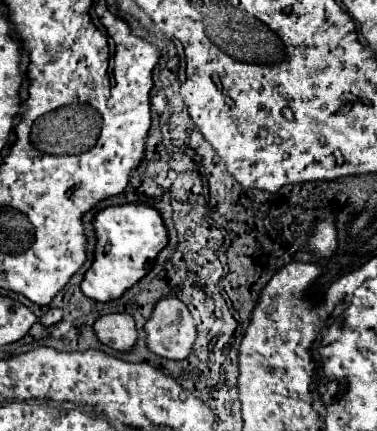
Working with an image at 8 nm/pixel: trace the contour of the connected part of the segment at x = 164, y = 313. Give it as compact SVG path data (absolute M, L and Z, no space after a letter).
M162 298L144 326L148 348L170 360L184 360L192 352L196 340L196 324L184 302L178 298Z

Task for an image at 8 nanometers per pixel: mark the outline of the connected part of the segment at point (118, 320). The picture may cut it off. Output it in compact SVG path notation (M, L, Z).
M108 314L102 316L96 324L94 330L98 334L98 340L118 352L128 352L132 350L136 342L136 324L130 314Z

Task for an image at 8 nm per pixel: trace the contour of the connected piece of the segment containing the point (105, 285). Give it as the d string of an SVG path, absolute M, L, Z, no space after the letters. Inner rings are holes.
M122 204L102 210L94 220L98 246L94 264L84 274L80 284L82 294L96 302L110 302L120 298L152 268L158 252L168 244L168 230L160 212L146 204Z

